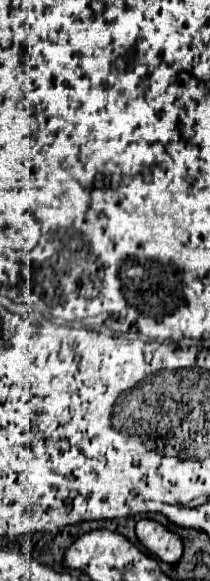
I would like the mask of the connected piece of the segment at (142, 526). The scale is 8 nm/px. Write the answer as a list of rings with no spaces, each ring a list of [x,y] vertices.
[[[141,519],[137,523],[135,533],[137,533],[139,543],[147,547],[149,553],[159,557],[161,561],[173,565],[181,559],[181,551],[183,551],[181,539],[175,533],[167,531],[163,525],[149,521],[149,519]]]

